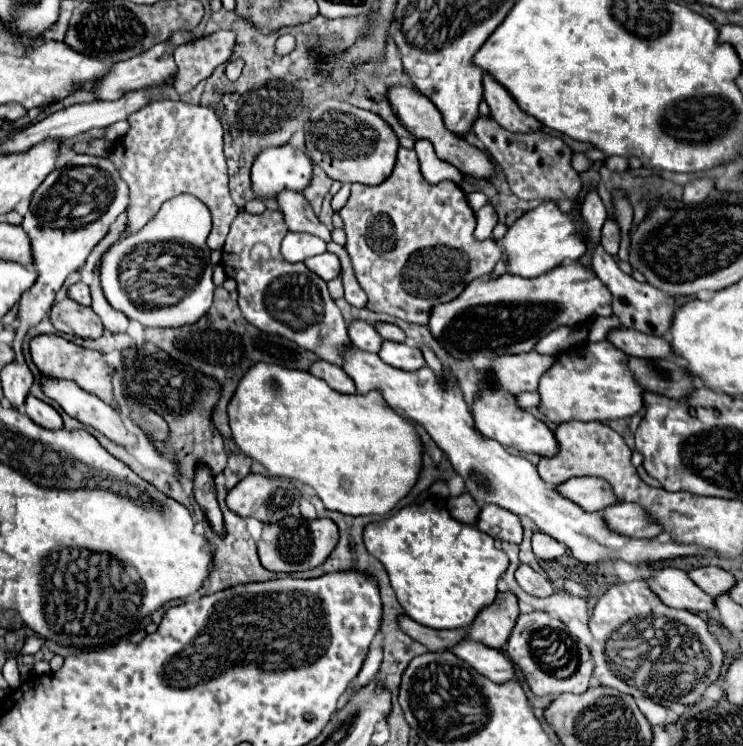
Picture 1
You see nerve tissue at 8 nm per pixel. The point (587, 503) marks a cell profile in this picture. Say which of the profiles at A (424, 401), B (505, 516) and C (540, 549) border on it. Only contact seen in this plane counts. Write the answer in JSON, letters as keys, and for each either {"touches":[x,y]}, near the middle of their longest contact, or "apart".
{"A":{"touches":[574,503]},"B":"apart","C":"apart"}

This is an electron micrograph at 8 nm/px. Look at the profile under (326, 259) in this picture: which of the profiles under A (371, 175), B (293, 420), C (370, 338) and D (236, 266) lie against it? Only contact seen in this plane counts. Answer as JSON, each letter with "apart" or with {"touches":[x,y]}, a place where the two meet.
{"A":"apart","B":"apart","C":"apart","D":{"touches":[314,272]}}

